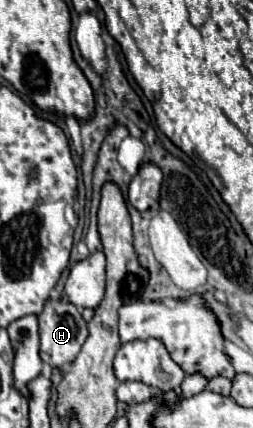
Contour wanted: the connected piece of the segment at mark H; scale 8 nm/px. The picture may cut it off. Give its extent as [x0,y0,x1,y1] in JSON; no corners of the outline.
[39,298,87,368]

